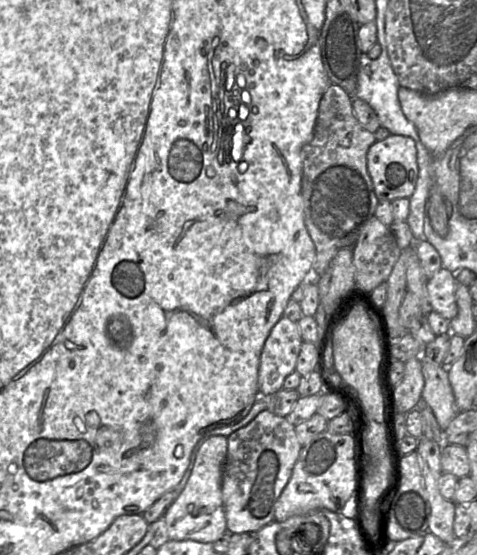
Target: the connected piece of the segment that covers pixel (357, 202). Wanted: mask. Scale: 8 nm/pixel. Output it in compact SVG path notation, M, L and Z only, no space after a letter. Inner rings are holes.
M330 84L319 104L313 139L303 148L303 211L316 249L312 277L321 276L341 248L352 248L364 225L375 216L379 200L367 167L367 153L375 142L374 134L366 130L355 116L352 97L340 86Z

